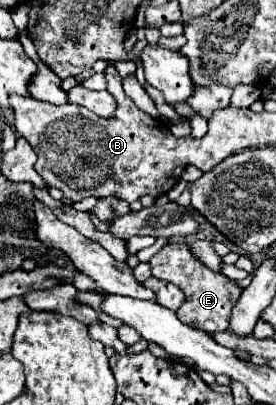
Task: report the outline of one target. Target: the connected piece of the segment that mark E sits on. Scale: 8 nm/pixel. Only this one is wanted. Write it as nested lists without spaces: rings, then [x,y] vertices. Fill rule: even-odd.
[[[170,242],[166,244],[158,254],[154,254],[150,258],[152,264],[152,276],[154,278],[162,278],[168,280],[172,284],[176,284],[178,288],[182,288],[182,292],[186,294],[184,304],[178,308],[178,318],[188,324],[194,326],[198,330],[204,330],[208,334],[212,332],[224,332],[228,328],[228,320],[230,320],[230,310],[236,304],[236,300],[242,294],[242,288],[238,288],[232,280],[228,280],[226,276],[212,272],[204,262],[200,262],[190,246],[186,242]]]

